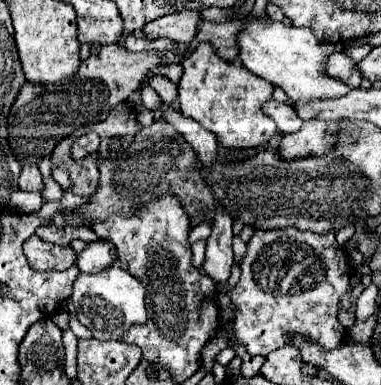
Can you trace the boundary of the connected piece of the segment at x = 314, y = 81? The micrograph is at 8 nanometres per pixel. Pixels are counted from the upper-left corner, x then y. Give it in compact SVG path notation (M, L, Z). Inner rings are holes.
M269 16L249 20L241 32L237 34L239 62L255 75L279 86L293 100L309 100L309 98L339 98L349 92L349 88L335 78L323 76L325 60L329 54L339 50L333 44L319 42L309 28L287 26L283 22L275 22Z

